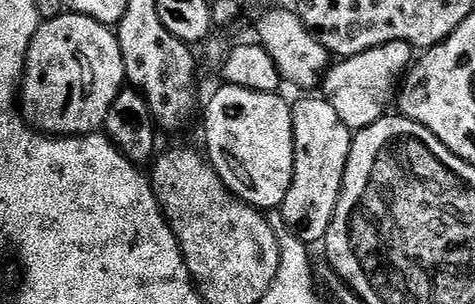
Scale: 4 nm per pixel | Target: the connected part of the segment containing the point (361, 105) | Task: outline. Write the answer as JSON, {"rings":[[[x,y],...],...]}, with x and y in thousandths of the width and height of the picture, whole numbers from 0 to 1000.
{"rings":[[[834,135],[800,148],[781,168],[764,168],[695,211],[672,293],[697,352],[705,352],[705,368],[714,375],[714,391],[722,391],[728,418],[739,431],[758,431],[781,418],[781,405],[821,368],[832,309],[872,201],[874,164],[857,141]]]}

